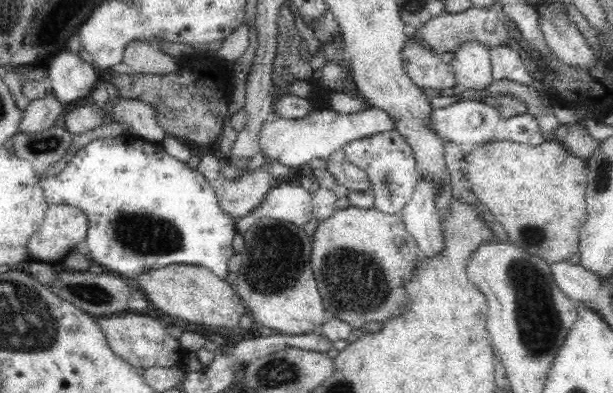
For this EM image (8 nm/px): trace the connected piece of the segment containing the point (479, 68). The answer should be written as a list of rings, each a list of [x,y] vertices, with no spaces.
[[[466,40],[454,51],[452,70],[461,89],[484,89],[492,79],[489,49],[476,40]]]

